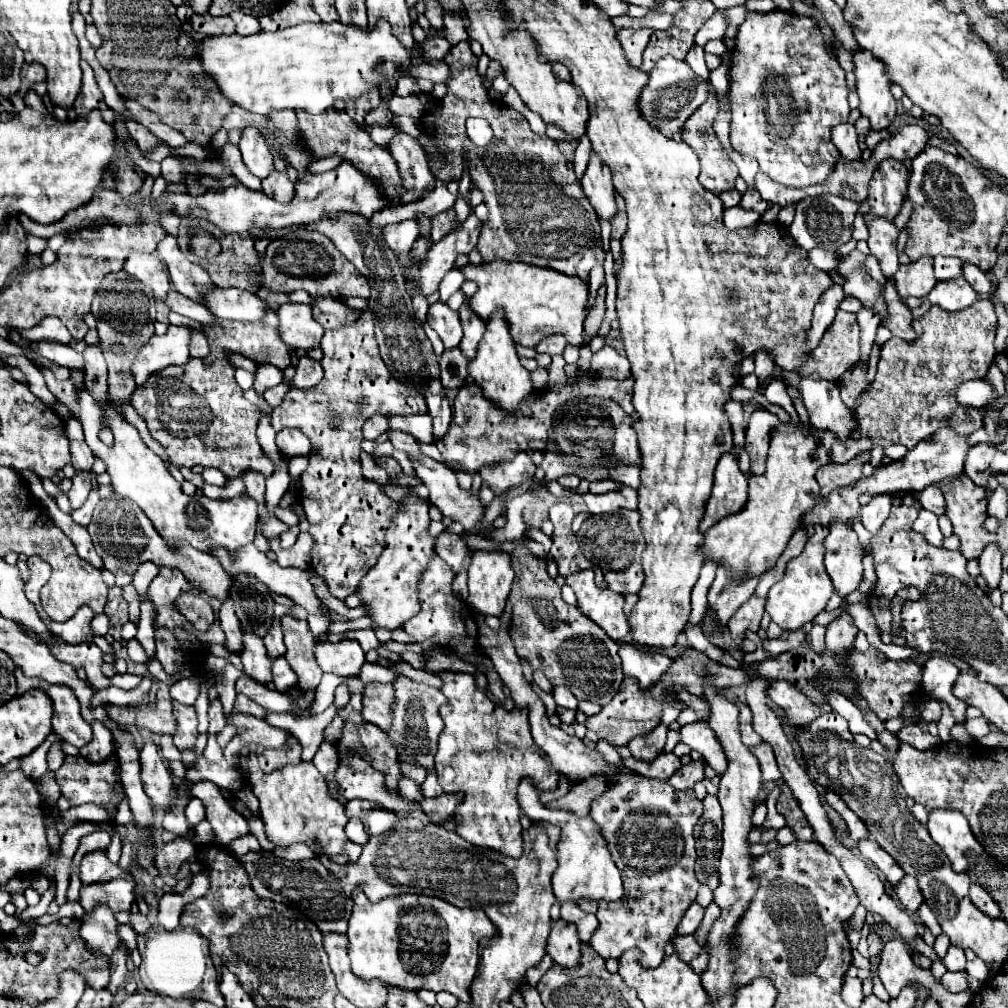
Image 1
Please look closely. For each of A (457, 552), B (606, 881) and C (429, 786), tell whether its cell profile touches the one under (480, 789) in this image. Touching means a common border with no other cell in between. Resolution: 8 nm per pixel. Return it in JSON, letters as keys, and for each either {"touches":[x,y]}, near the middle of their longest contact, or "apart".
{"A":"apart","B":{"touches":[517,787]},"C":{"touches":[437,780]}}

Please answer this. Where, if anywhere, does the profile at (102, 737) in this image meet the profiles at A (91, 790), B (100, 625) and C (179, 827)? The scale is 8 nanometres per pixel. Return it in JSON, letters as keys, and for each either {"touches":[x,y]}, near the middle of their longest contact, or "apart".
{"A":{"touches":[96,763]},"B":"apart","C":"apart"}

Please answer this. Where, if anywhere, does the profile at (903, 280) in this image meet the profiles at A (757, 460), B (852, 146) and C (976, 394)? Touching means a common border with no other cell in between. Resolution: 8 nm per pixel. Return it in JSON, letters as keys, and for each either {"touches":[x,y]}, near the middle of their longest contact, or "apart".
{"A":"apart","B":"apart","C":"apart"}

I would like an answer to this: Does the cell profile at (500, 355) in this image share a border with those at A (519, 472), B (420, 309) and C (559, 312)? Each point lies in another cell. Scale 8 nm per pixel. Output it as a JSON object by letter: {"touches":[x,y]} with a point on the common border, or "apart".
{"A":"apart","B":"apart","C":{"touches":[505,322]}}

